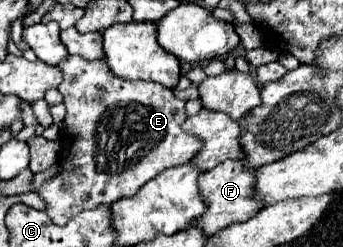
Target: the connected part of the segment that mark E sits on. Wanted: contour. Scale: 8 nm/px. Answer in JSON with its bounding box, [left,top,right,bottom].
[38,55,202,225]

